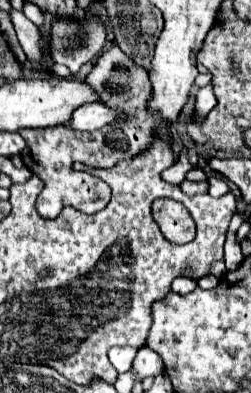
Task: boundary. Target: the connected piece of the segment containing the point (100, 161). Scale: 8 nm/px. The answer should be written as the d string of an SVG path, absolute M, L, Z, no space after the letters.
M113 44L109 50L105 50L99 56L97 64L87 74L85 82L89 82L89 88L97 92L103 104L109 104L113 110L119 110L121 114L125 114L125 120L113 122L95 132L77 132L65 126L55 126L45 130L19 130L19 134L27 142L27 148L21 152L21 158L33 174L43 178L47 190L59 190L59 188L53 188L51 184L55 184L57 178L67 176L71 172L73 162L83 162L91 168L111 168L121 158L131 158L133 154L139 154L141 150L145 150L145 146L149 146L155 134L169 138L169 128L163 126L161 118L151 116L145 110L145 102L149 100L149 94L151 94L147 70L137 66L117 44Z

